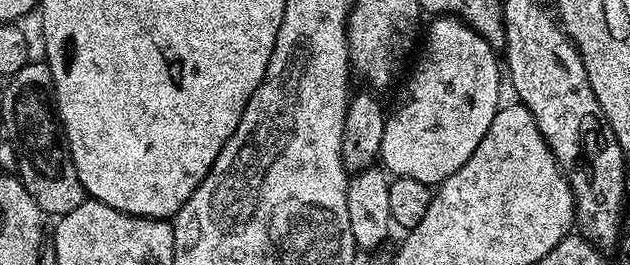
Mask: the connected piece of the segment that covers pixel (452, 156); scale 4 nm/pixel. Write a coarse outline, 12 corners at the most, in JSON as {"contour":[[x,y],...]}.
{"contour":[[438,16],[380,162],[434,188],[498,114],[500,58]]}

